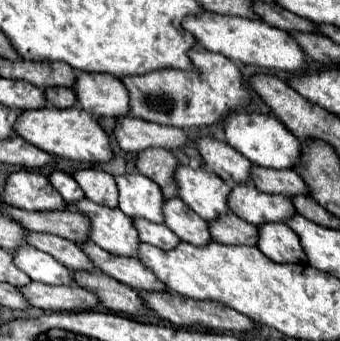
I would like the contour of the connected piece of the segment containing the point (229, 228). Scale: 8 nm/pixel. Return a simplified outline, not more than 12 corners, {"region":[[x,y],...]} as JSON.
{"region":[[234,213],[208,221],[212,241],[256,245],[258,227]]}

